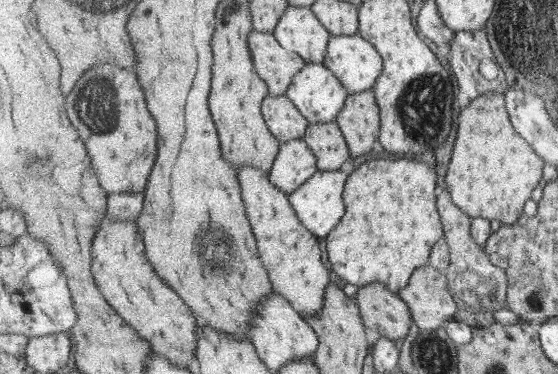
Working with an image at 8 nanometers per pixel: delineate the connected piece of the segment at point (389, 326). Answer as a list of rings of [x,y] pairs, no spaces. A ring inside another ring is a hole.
[[[374,283],[360,287],[356,294],[361,318],[369,333],[400,340],[412,328],[413,316],[407,302],[385,284]]]

